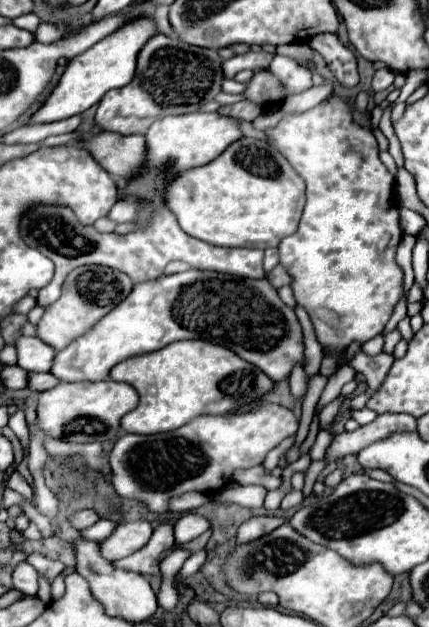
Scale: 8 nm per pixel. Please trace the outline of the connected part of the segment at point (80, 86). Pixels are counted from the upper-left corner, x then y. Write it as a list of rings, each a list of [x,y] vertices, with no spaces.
[[[142,17],[142,19],[126,23],[122,29],[118,29],[110,37],[102,39],[100,43],[90,47],[88,51],[70,59],[60,81],[56,83],[54,91],[48,95],[48,99],[42,103],[42,107],[30,117],[28,125],[54,123],[54,121],[62,121],[72,115],[84,113],[92,105],[100,103],[104,93],[110,91],[112,87],[118,89],[118,87],[124,87],[126,83],[130,83],[134,69],[136,69],[136,55],[142,49],[142,45],[150,39],[150,35],[154,35],[154,33],[156,33],[154,21]]]

